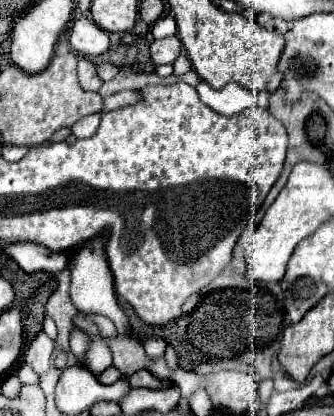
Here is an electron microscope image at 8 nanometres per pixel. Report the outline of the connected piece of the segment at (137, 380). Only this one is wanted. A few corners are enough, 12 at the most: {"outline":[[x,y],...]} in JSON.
{"outline":[[146,369],[130,375],[132,387],[170,389],[176,383],[160,381]]}

